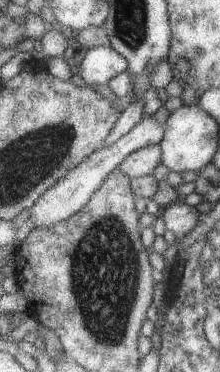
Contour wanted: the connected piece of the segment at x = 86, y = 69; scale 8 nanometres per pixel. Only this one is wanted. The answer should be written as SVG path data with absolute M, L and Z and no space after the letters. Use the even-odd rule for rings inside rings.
M95 47L88 49L83 62L79 65L86 84L108 84L109 80L120 72L128 70L128 60L113 47Z

